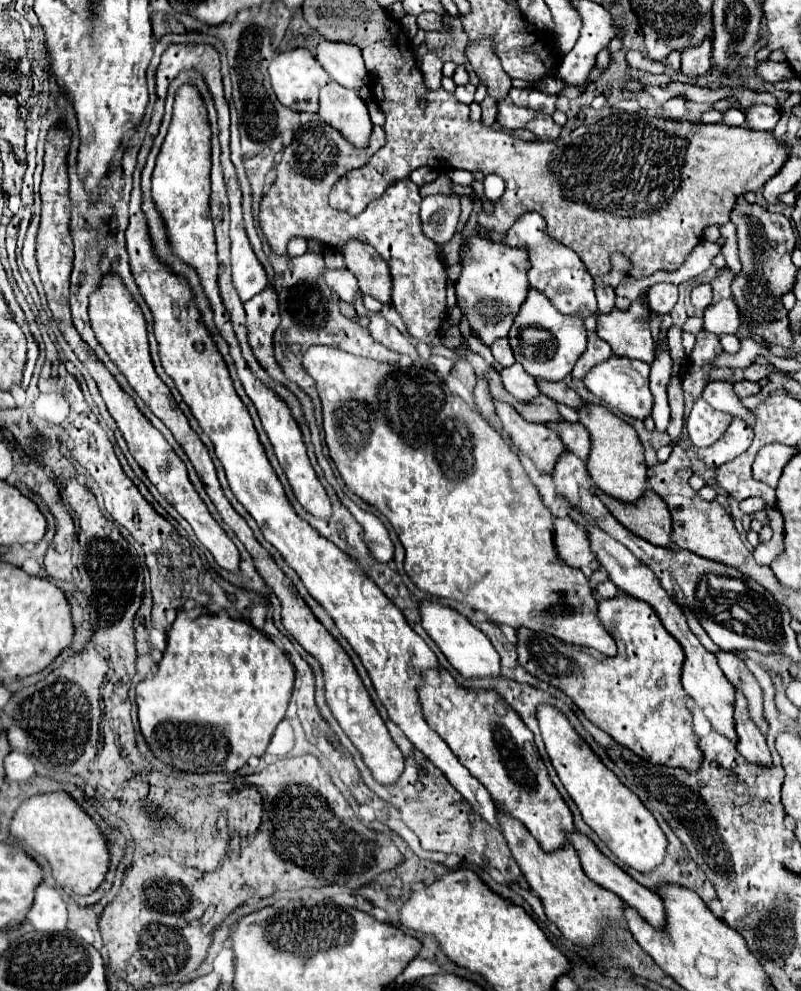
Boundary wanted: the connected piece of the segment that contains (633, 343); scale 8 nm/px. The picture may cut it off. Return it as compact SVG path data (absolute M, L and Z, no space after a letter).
M643 291L627 311L613 309L607 315L599 315L597 335L611 345L613 355L653 363L655 341L649 331L647 291Z

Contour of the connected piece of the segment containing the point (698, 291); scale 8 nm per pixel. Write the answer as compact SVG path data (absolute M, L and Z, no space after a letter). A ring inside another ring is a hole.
M703 283L703 285L693 287L691 303L693 303L693 307L699 307L699 309L705 309L707 305L711 305L711 283Z

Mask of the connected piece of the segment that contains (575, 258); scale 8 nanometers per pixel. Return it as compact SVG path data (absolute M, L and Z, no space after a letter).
M529 211L529 213L521 215L517 219L517 223L507 231L505 243L511 247L527 247L529 249L531 287L535 287L539 293L547 295L547 299L553 303L553 307L559 313L577 315L583 319L597 313L593 277L589 275L587 267L583 267L583 261L579 259L579 255L575 255L575 251L559 245L545 233L545 219L539 213Z

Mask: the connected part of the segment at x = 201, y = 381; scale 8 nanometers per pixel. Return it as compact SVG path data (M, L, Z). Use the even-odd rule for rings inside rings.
M169 45L161 63L155 71L157 83L157 101L151 115L149 133L141 145L137 155L137 167L133 173L133 191L131 191L131 207L129 207L129 227L127 227L127 251L129 263L139 285L139 291L149 305L155 317L155 337L159 341L159 355L165 373L175 381L183 401L189 405L193 417L199 421L201 429L207 433L215 447L215 455L221 461L231 491L239 499L239 503L253 515L265 539L283 555L283 559L297 571L307 591L323 605L323 609L333 617L341 635L351 643L353 651L359 655L363 667L367 669L379 701L385 705L389 719L399 725L399 729L409 737L409 741L431 761L435 763L449 783L471 803L471 807L495 829L499 829L499 821L495 819L495 803L491 803L489 791L459 763L449 745L425 723L419 703L417 703L417 683L421 681L423 669L437 667L437 657L429 649L429 645L409 627L399 607L395 607L385 593L363 573L361 565L345 555L331 541L317 535L313 527L309 527L293 509L285 495L283 485L273 467L263 467L263 459L257 459L257 451L265 451L259 435L253 427L253 419L239 399L233 381L229 377L229 369L219 353L211 333L205 323L199 321L199 309L195 305L189 283L177 275L167 263L163 263L151 243L149 225L145 213L141 209L141 171L147 163L147 155L153 145L153 135L159 129L159 121L163 119L165 95L171 79L189 65L195 65L195 55L219 55L211 45Z

